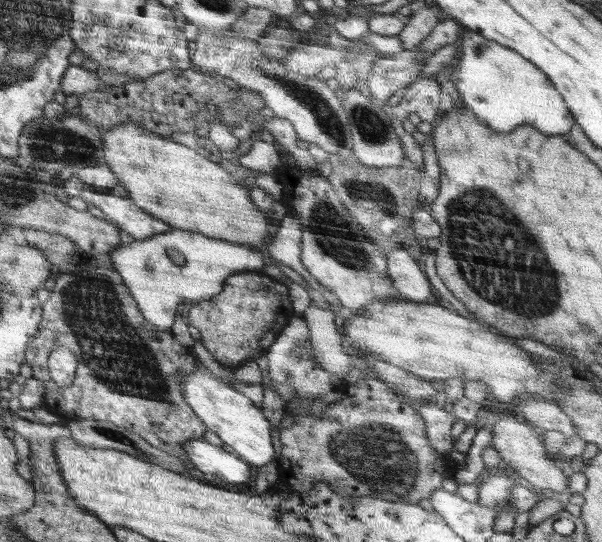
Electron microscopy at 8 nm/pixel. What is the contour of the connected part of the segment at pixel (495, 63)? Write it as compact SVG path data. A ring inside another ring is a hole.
M462 34L459 41L460 52L457 58L460 62L456 71L441 71L435 79L454 82L459 96L468 108L480 119L486 122L492 130L510 132L512 128L526 124L536 126L538 130L550 135L567 135L576 124L576 119L569 112L564 96L553 85L553 81L534 66L533 62L524 58L518 51L502 46L484 38L481 34ZM502 74L518 76L522 86L504 86L500 80Z

